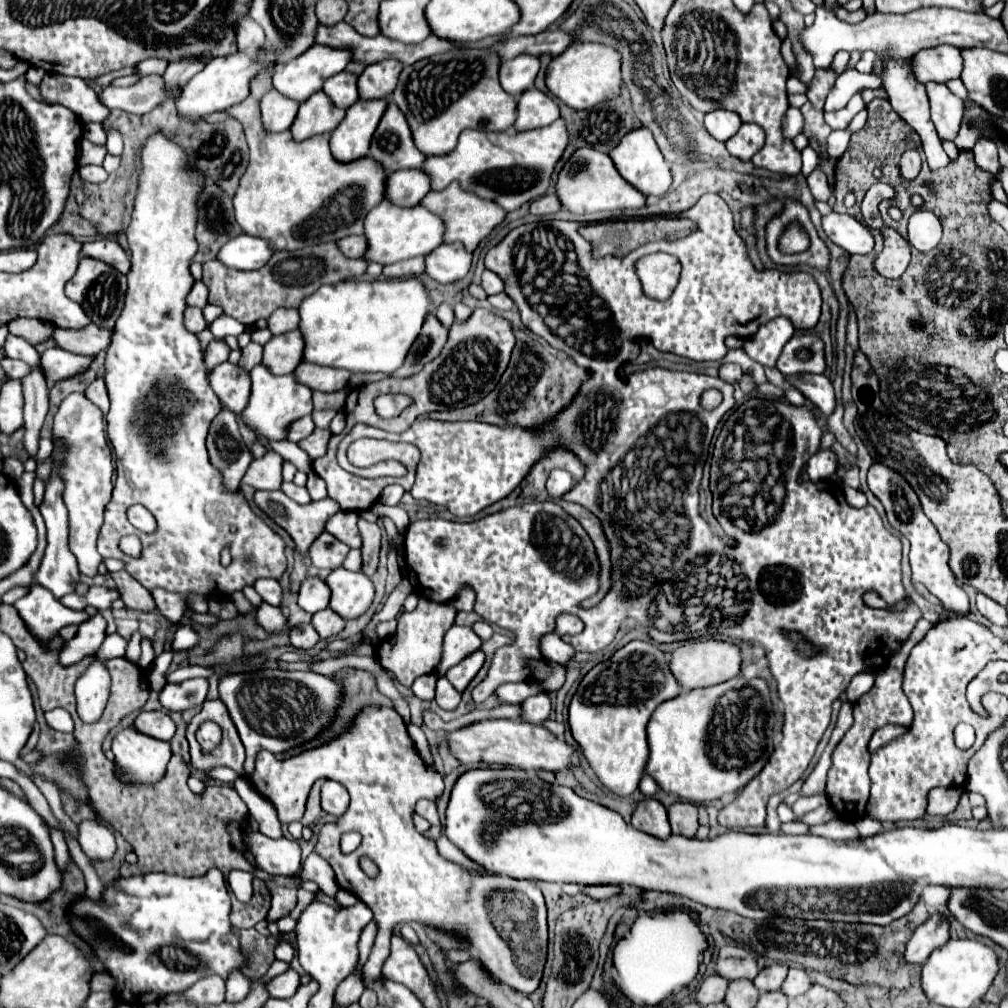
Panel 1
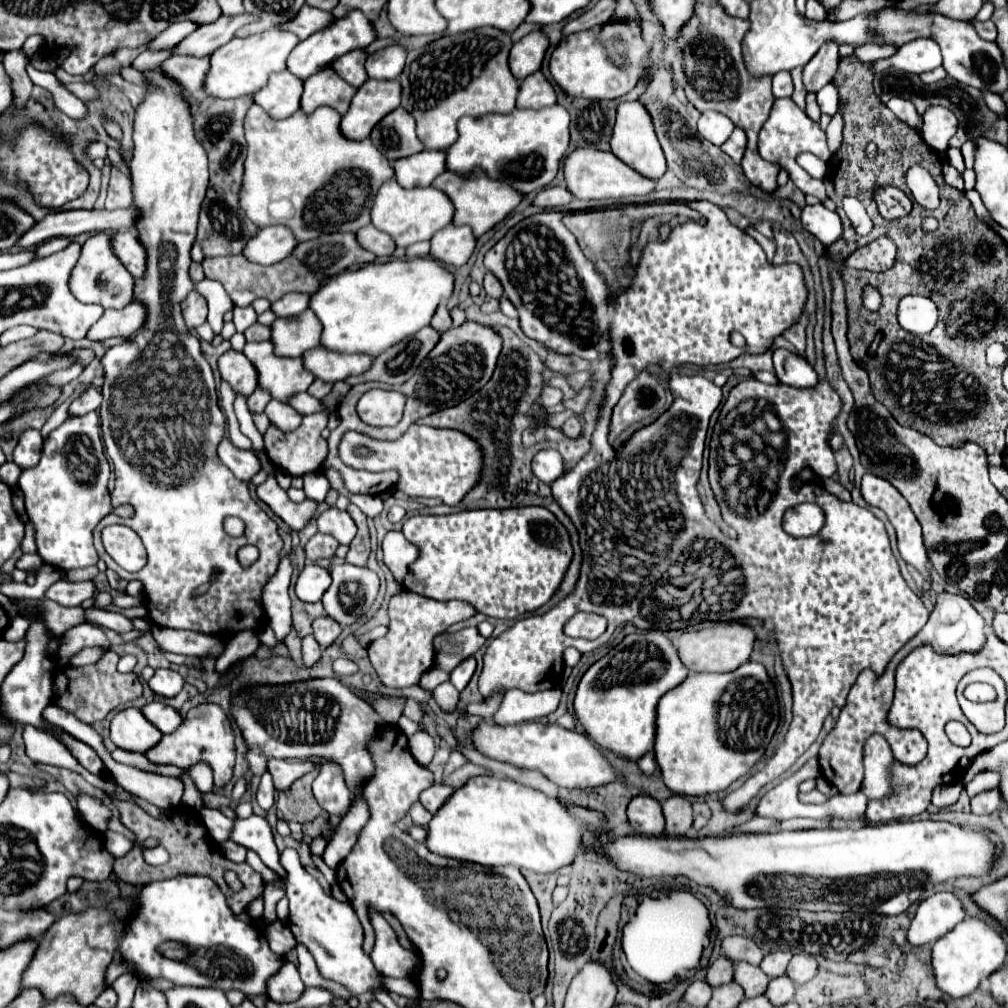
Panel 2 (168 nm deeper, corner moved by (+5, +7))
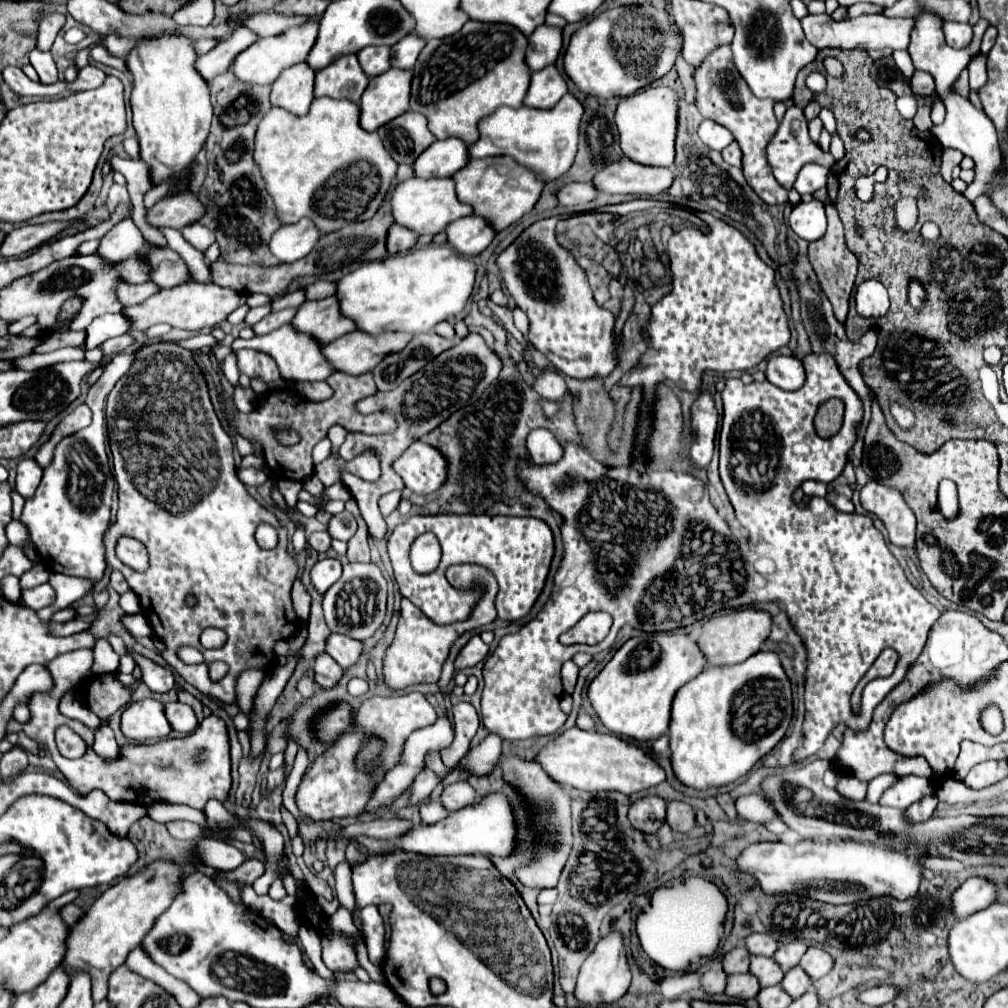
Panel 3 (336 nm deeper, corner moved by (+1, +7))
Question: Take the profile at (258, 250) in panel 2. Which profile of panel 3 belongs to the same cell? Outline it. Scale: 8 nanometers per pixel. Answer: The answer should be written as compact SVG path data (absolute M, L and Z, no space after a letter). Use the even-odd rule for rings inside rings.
M300 219L298 223L282 225L280 231L272 235L270 251L282 263L292 263L300 257L306 257L316 247L320 237L322 231L310 219Z

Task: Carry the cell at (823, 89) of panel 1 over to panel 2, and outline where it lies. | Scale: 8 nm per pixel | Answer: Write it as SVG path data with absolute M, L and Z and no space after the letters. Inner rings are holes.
M808 93L806 95L806 115L812 121L820 121L820 107L816 103L816 93Z

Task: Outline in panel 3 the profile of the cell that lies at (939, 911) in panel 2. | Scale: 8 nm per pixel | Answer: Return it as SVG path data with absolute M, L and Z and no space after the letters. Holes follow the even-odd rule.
M970 877L960 885L960 889L952 897L952 911L958 917L968 917L976 911L986 909L998 899L996 883L988 877Z

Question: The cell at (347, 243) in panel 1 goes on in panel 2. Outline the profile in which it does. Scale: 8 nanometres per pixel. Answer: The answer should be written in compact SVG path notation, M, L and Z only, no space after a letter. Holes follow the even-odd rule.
M368 225L368 227L362 227L358 233L356 233L356 241L372 251L376 257L388 257L392 255L394 251L394 243L392 239L388 239L388 235L384 235L382 231L376 231L376 227Z

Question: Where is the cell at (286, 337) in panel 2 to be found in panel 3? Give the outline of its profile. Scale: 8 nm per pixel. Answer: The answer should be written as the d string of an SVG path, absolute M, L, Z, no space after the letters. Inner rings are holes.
M336 295L300 305L292 325L298 331L314 335L324 345L356 329L356 323L340 313L340 301Z

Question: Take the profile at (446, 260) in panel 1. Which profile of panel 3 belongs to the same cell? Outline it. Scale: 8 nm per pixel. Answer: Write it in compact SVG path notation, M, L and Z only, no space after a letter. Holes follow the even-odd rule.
M470 215L450 223L450 227L446 229L446 235L448 235L450 247L470 257L470 255L482 253L496 237L496 231L488 219L480 215Z

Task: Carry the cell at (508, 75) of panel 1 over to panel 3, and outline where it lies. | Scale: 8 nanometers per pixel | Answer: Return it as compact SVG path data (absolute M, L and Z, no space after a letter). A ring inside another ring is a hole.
M540 25L530 37L528 37L528 49L526 49L526 63L530 71L540 71L546 65L554 63L562 49L562 27L552 25Z

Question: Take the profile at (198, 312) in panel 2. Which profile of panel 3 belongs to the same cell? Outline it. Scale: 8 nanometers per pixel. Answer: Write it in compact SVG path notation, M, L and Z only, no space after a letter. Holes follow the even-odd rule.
M188 281L180 287L162 289L160 293L152 295L144 303L134 307L126 307L124 315L132 321L132 331L146 331L156 323L168 323L178 329L214 329L228 319L228 315L246 303L246 295L232 291L228 287L220 287L216 283L198 283Z

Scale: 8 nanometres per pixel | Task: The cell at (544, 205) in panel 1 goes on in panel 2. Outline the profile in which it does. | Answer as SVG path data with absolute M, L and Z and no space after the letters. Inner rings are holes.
M546 187L536 195L536 199L532 203L542 209L554 209L554 207L562 207L570 201L572 201L572 195L566 191L566 187Z

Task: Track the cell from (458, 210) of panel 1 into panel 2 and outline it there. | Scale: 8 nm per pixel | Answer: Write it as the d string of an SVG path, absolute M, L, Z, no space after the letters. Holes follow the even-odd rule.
M444 171L442 175L438 175L434 179L432 187L446 193L450 197L450 201L454 203L456 213L454 213L452 225L456 225L456 227L468 225L476 237L482 237L486 231L490 231L522 201L522 195L518 191L512 191L512 187L506 187L506 183L492 183L492 179L484 179L484 175L480 175L480 171L476 171L476 175L472 175L472 179L456 179L456 175L452 175L450 171Z

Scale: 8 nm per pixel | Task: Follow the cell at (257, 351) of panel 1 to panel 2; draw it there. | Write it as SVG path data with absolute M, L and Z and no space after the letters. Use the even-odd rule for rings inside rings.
M254 323L252 327L248 327L248 329L244 331L244 335L246 335L246 341L258 343L258 341L270 339L270 329L264 327L264 325L260 325L260 323Z

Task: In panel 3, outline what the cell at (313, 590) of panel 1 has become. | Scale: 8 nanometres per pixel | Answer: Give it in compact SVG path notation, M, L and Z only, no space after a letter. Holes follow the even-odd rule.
M322 559L312 567L312 583L320 593L326 593L342 575L342 563L338 559Z

